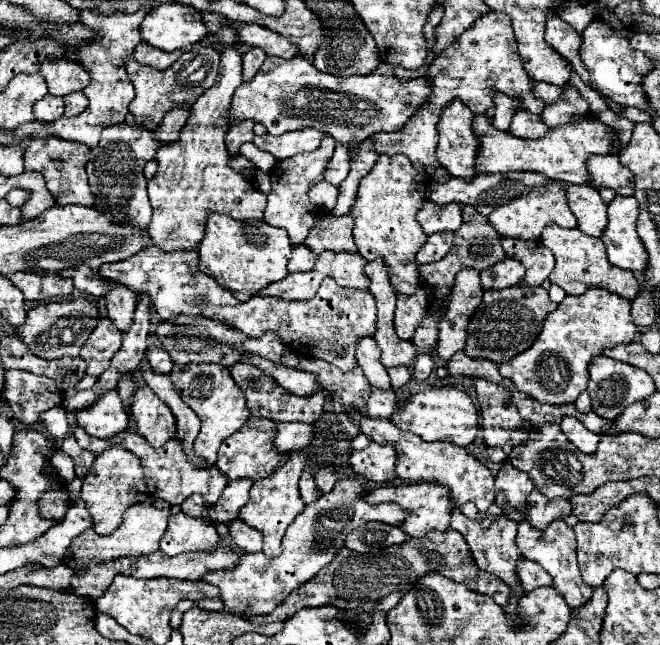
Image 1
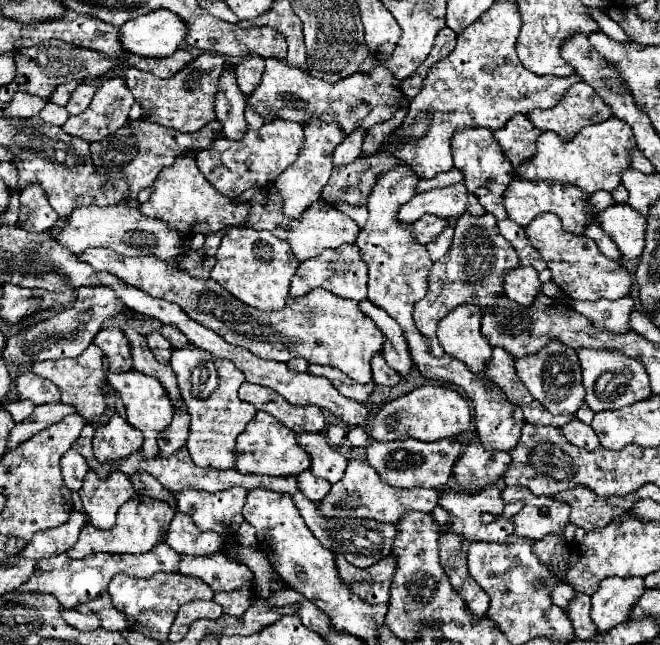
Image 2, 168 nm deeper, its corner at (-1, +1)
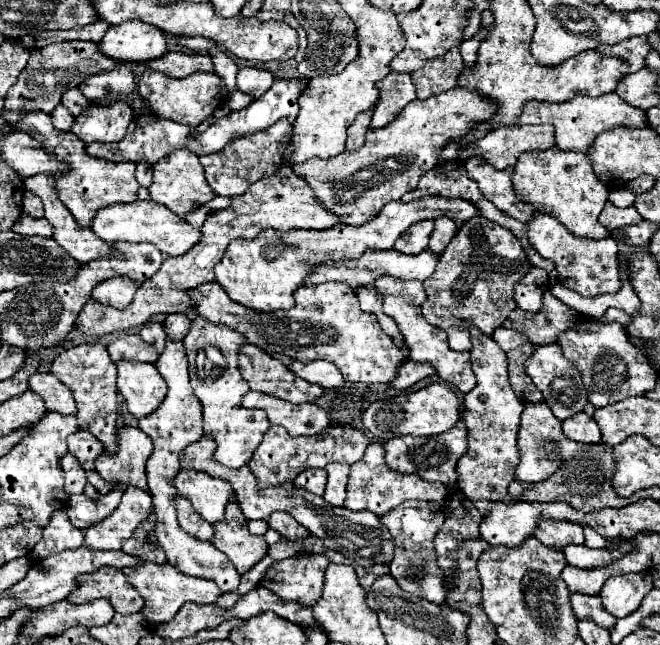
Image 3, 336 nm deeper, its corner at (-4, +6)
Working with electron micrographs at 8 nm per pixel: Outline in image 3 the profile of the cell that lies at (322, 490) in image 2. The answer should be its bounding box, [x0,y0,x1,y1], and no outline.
[294,468,328,496]

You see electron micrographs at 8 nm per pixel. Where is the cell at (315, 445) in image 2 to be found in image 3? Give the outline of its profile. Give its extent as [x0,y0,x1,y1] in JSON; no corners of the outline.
[324,464,350,506]

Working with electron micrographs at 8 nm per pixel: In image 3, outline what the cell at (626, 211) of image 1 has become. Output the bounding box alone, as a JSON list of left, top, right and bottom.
[600,202,642,230]

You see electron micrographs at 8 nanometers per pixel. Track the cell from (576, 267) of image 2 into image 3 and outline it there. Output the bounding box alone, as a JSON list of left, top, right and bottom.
[528,214,622,298]

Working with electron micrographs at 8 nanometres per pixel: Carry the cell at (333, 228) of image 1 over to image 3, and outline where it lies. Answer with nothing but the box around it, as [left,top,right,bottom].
[76,166,340,340]

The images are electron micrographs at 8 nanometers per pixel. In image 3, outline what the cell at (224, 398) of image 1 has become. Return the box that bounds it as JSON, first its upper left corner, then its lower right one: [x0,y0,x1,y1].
[184,316,270,468]

